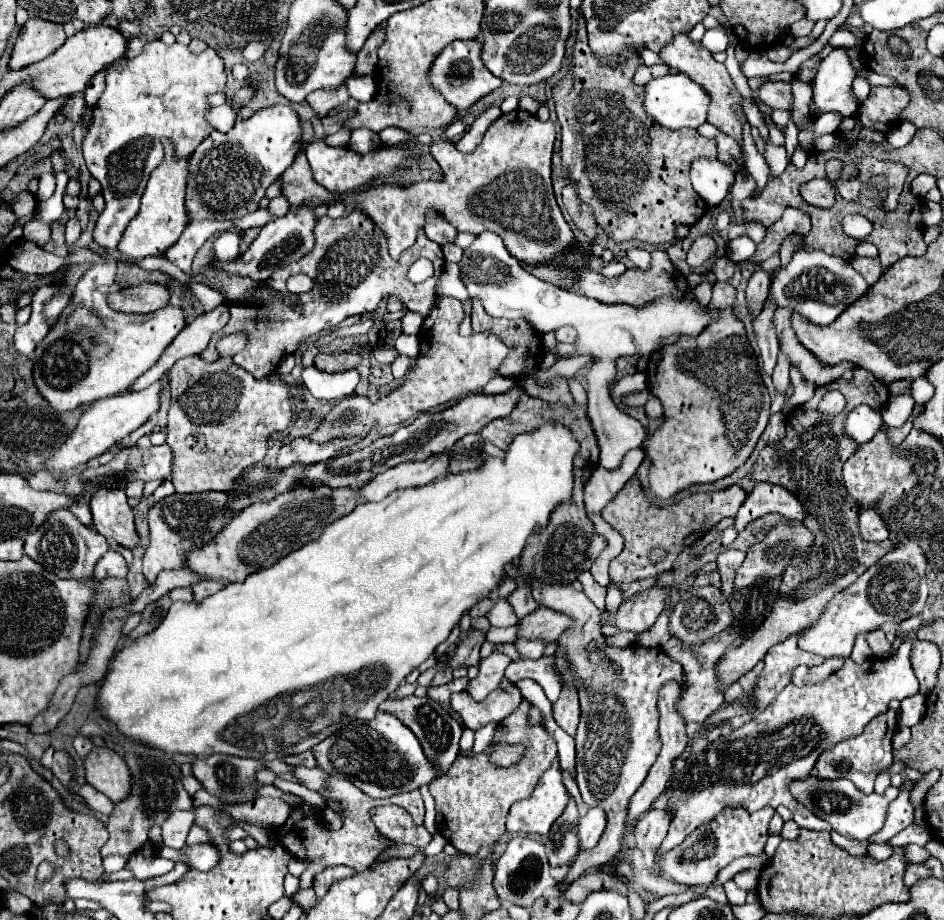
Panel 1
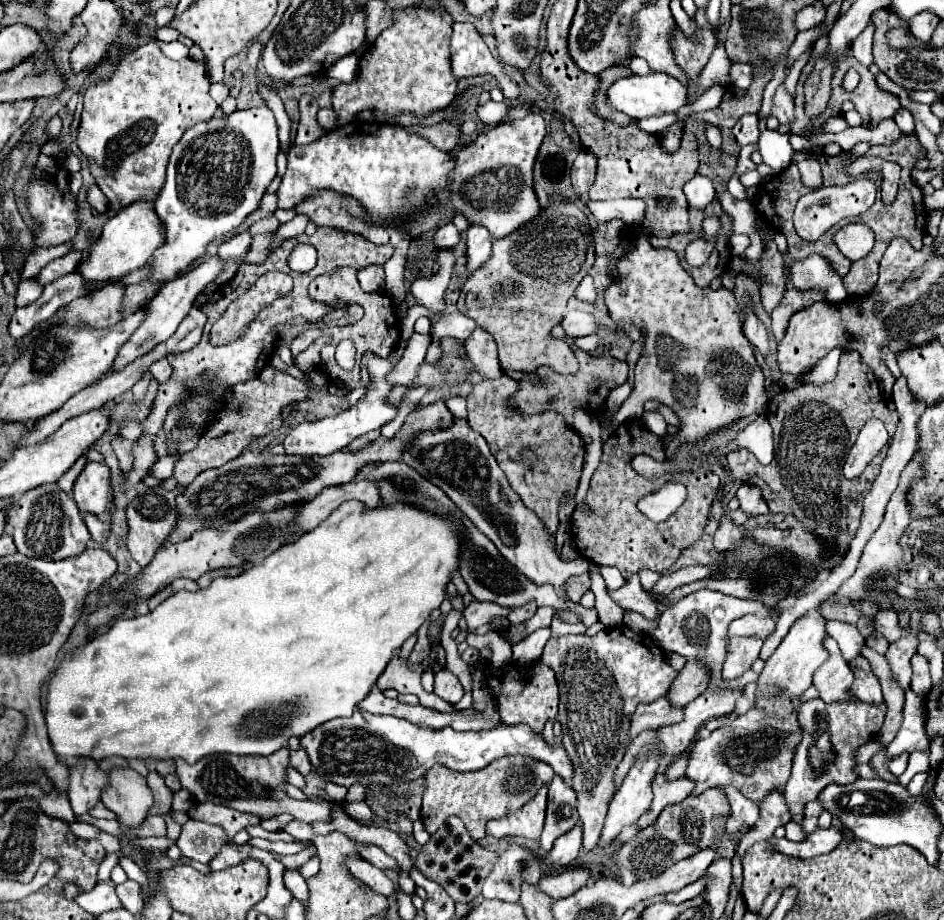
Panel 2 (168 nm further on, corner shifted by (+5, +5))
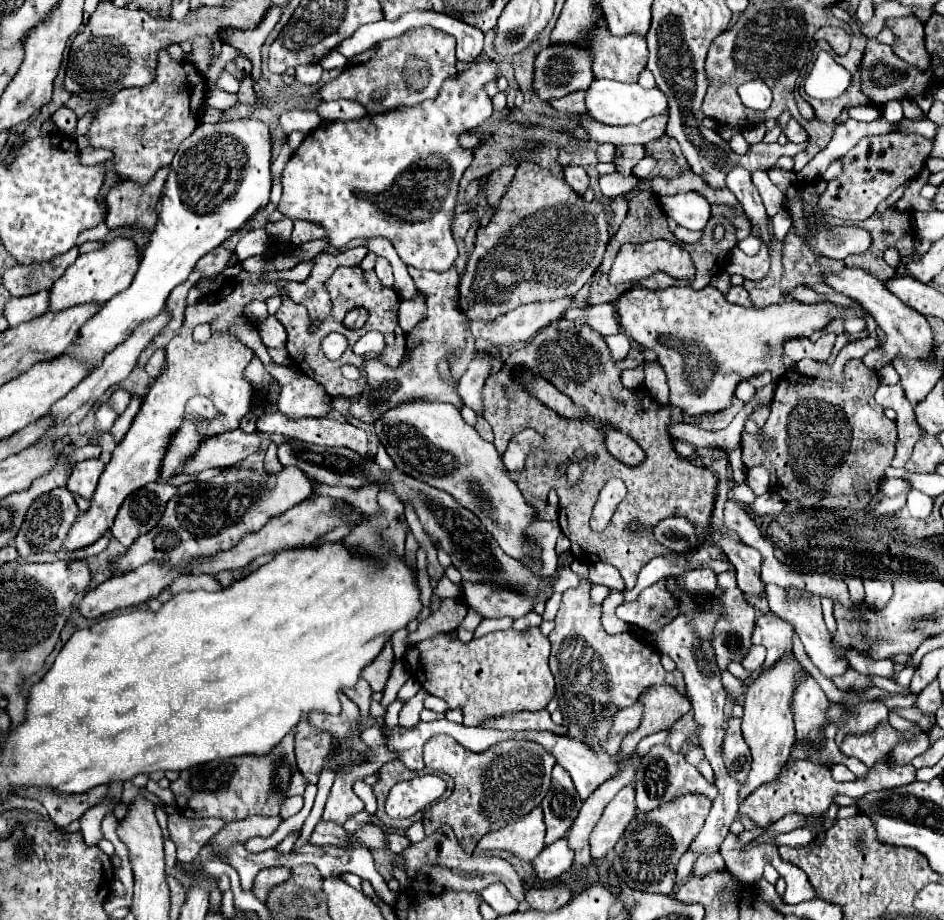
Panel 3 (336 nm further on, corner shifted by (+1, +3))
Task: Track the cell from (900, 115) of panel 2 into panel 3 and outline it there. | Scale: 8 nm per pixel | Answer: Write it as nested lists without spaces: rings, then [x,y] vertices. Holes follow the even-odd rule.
[[[888,101],[884,107],[882,107],[882,117],[890,123],[898,123],[904,119],[904,113],[902,113],[902,105],[900,101]]]

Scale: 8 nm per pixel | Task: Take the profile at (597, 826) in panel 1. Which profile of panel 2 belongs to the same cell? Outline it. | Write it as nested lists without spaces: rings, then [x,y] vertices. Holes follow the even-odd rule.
[[[576,825],[572,831],[560,835],[560,839],[556,839],[556,843],[552,845],[552,851],[548,851],[540,859],[546,867],[556,867],[556,869],[566,867],[578,857],[580,845],[582,845],[582,827]]]

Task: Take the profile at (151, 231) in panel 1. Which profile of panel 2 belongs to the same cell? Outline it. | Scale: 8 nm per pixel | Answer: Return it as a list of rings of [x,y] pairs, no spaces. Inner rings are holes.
[[[154,201],[132,203],[104,225],[102,235],[90,247],[88,259],[78,265],[76,273],[80,273],[82,279],[88,279],[88,283],[118,283],[128,273],[144,267],[150,261],[156,247],[160,247],[162,243],[164,227],[160,225],[160,219],[154,213]]]

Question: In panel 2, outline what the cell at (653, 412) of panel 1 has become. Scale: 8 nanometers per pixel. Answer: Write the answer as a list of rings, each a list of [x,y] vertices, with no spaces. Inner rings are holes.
[[[654,411],[654,413],[644,413],[642,421],[644,421],[644,425],[646,425],[652,433],[656,433],[656,435],[660,435],[660,437],[668,431],[668,425],[666,425],[664,417],[662,417],[658,411]]]

